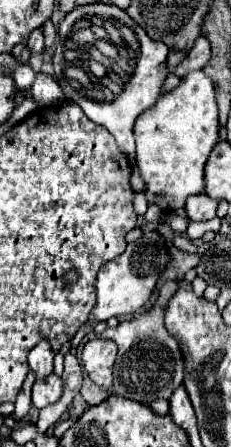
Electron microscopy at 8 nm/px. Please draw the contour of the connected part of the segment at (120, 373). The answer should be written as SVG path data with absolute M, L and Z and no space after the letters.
M161 290L151 310L147 310L137 318L123 320L117 328L99 334L99 338L113 340L119 346L119 354L117 354L117 366L115 366L111 390L91 384L81 386L81 396L89 406L103 402L103 398L107 398L109 394L117 394L141 404L149 404L157 398L171 398L171 394L183 382L183 354L177 342L173 340L173 336L167 330L161 330Z

